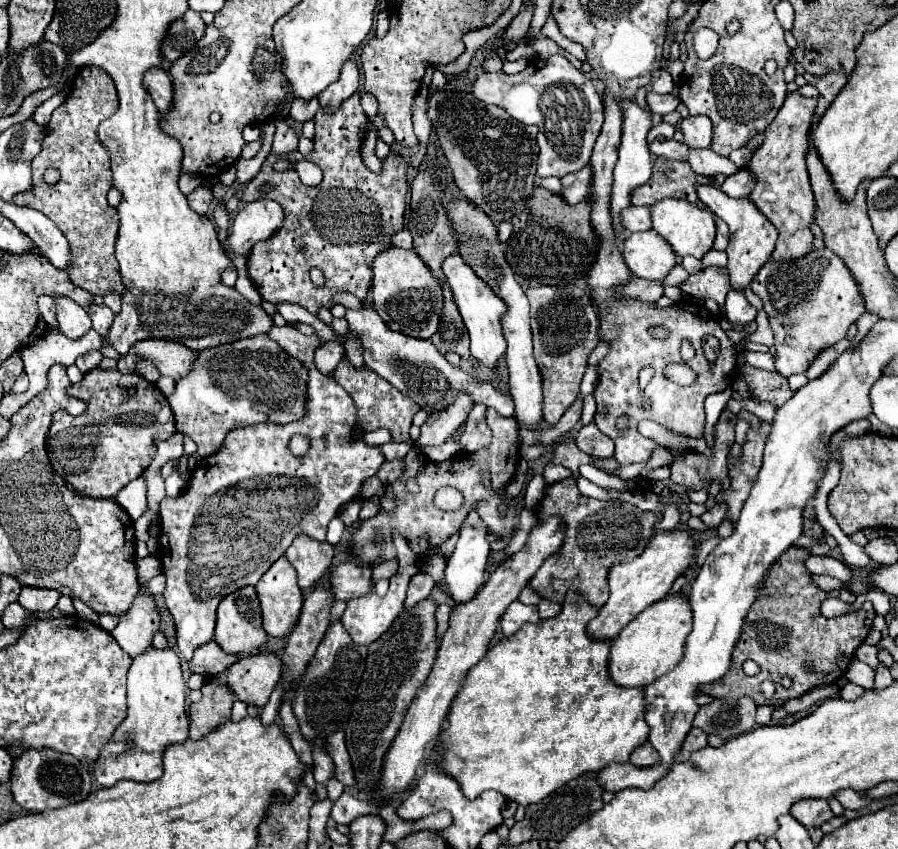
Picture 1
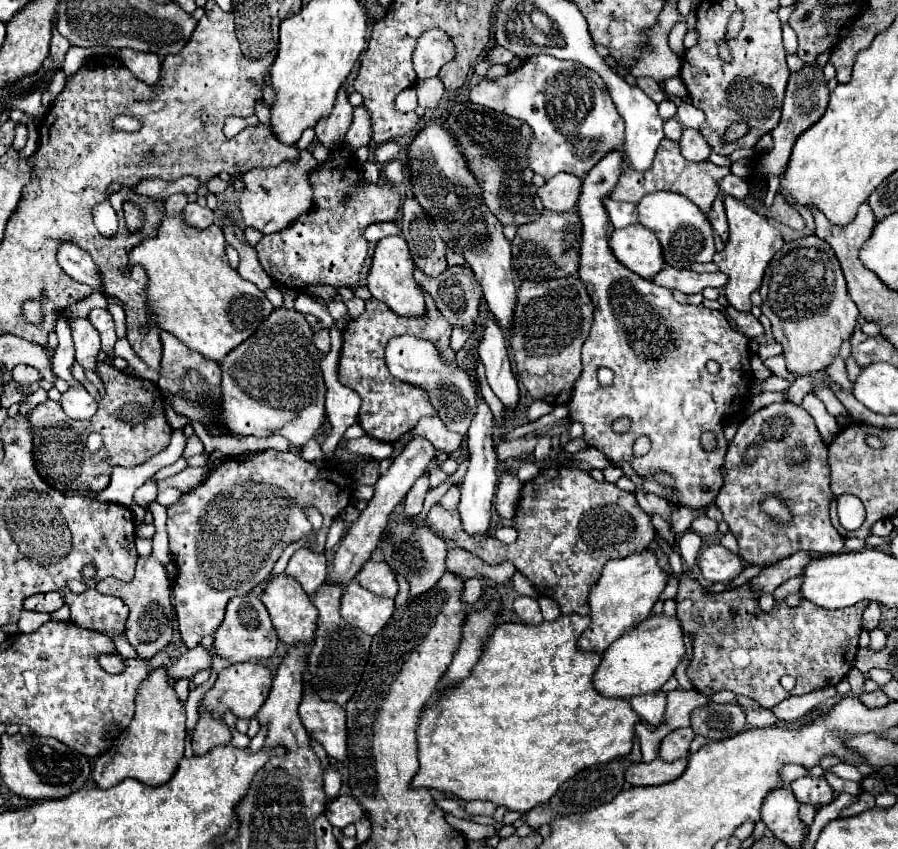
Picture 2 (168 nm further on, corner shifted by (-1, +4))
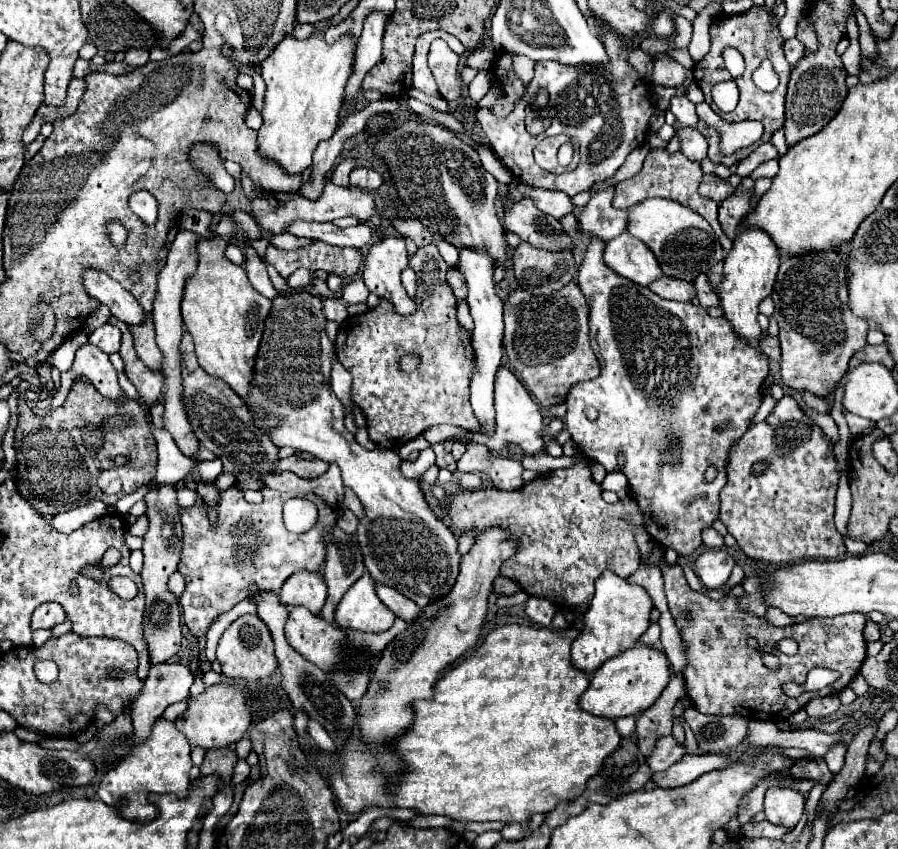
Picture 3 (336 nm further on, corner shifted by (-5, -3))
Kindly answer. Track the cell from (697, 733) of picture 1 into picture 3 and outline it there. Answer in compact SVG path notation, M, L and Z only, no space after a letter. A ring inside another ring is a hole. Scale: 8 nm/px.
M673 735L669 737L661 737L655 745L655 751L651 753L651 757L647 759L651 771L665 771L669 769L673 763L681 761L685 755L685 747L681 743L677 743L677 739Z

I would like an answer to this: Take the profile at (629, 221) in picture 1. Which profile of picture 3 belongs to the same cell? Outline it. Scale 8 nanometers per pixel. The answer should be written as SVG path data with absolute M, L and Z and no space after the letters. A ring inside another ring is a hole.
M613 189L599 191L579 213L579 225L589 237L595 235L603 241L611 241L627 231L629 211L615 209L611 205L611 199L613 199Z

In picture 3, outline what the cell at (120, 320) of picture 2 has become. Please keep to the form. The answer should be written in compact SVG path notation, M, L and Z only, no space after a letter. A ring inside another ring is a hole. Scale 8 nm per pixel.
M125 329L123 331L123 339L121 339L121 349L119 349L119 355L121 359L125 361L125 373L129 377L129 381L137 387L139 395L151 405L155 405L155 401L159 399L161 395L161 389L163 389L163 375L159 375L159 371L151 371L147 369L139 357L135 355L135 349L133 349L133 337L131 333Z

